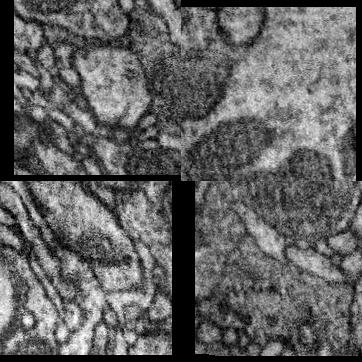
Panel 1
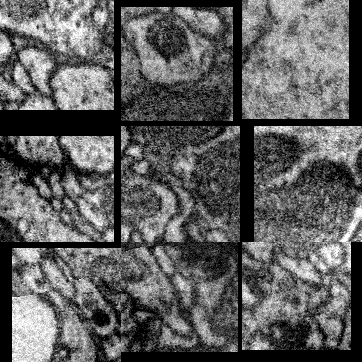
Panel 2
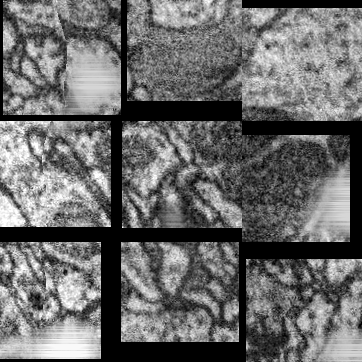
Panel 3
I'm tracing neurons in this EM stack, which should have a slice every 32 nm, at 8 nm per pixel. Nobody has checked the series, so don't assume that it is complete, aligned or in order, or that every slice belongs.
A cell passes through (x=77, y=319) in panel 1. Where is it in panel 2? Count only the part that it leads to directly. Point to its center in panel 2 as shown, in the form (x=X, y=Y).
(x=114, y=347)

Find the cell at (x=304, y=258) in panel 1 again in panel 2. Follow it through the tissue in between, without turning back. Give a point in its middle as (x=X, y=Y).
(x=300, y=268)

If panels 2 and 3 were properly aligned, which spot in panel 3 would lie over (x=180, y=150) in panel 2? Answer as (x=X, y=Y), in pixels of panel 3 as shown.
(x=181, y=95)

